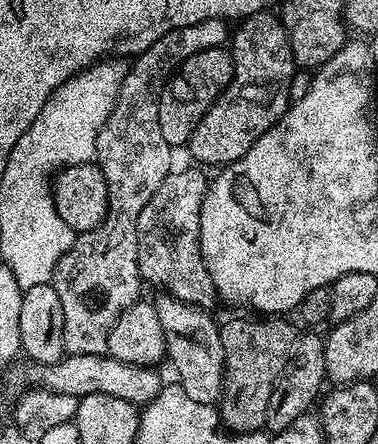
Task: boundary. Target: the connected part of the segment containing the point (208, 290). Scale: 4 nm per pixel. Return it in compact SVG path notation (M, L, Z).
M173 169L162 180L158 192L150 196L146 208L142 208L136 225L138 268L141 279L147 285L149 282L157 286L165 295L201 308L212 308L218 302L216 289L200 254L200 205L208 191L209 179L200 170Z

